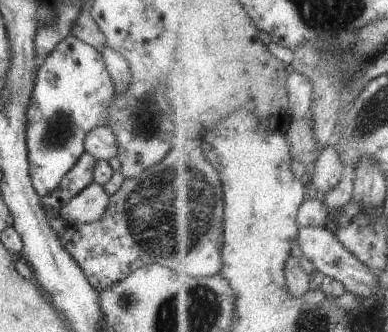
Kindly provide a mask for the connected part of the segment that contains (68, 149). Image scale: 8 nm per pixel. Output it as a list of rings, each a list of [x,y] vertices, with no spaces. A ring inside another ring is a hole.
[[[69,33],[40,63],[25,111],[25,144],[31,187],[39,195],[57,188],[60,178],[78,161],[84,136],[96,126],[106,126],[113,81],[99,50]]]

